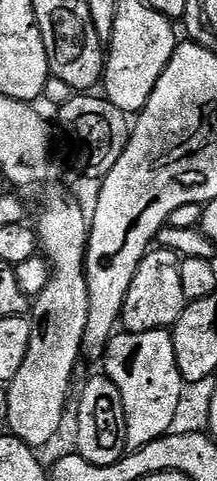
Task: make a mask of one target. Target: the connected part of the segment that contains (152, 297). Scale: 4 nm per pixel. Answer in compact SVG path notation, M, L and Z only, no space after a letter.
M153 248L146 254L137 266L131 288L127 288L127 300L121 309L120 325L128 333L169 330L179 320L187 305L187 299L183 296L183 280L179 280L180 267L181 258L170 250Z

